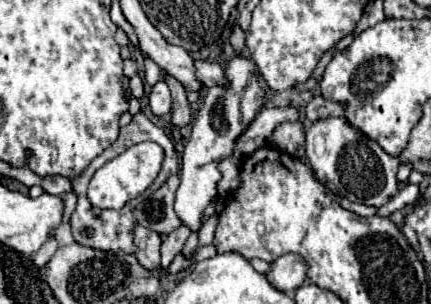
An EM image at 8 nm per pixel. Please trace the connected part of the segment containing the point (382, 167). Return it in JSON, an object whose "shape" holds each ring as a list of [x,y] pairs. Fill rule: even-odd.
{"shape":[[[328,118],[312,124],[306,134],[306,156],[318,182],[322,182],[336,196],[368,206],[384,206],[398,192],[398,158],[386,154],[374,140],[362,136],[344,118]]]}

